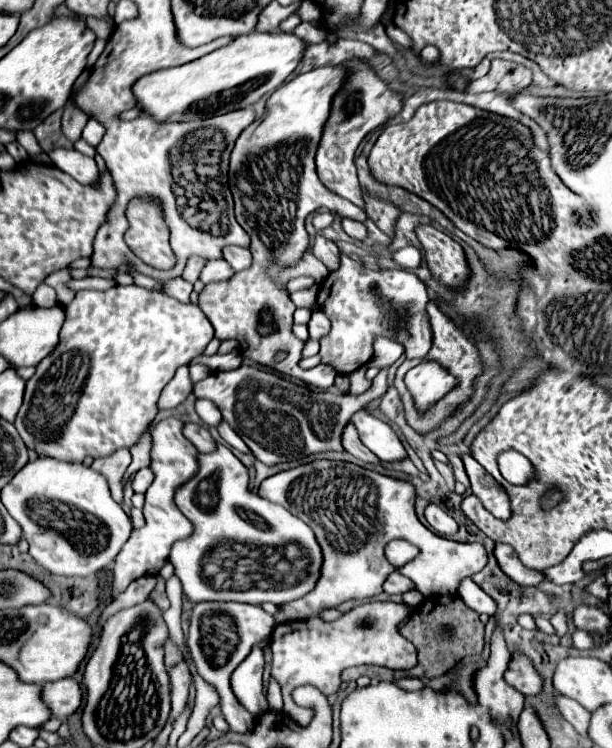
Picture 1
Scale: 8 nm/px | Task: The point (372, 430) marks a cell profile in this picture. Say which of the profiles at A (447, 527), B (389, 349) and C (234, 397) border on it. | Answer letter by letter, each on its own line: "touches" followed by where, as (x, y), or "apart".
A: apart
B: apart
C: touches (355, 412)

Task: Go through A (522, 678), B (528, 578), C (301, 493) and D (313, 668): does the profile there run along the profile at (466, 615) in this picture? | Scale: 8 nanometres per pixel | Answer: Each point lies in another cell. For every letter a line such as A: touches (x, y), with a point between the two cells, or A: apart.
A: apart
B: apart
C: touches (441, 594)
D: touches (385, 666)

